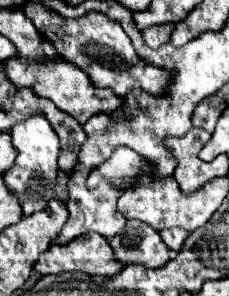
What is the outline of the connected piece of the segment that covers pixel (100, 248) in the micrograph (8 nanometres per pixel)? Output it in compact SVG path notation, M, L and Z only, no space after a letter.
M77 236L71 244L53 244L33 264L39 274L83 272L89 276L113 276L123 268L117 264L109 240L103 236Z

